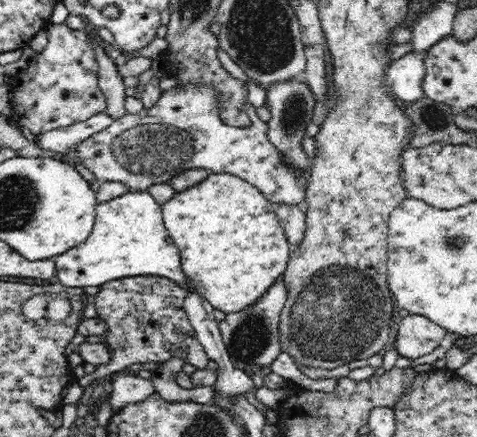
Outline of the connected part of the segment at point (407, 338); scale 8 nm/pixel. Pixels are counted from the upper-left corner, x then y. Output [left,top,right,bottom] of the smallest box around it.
[395,315,448,359]

